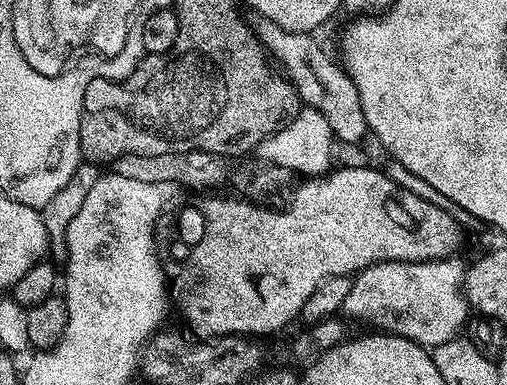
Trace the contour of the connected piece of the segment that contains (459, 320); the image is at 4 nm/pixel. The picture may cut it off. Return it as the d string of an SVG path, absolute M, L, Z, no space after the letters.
M444 259L441 261L376 261L374 265L370 265L368 269L362 269L360 273L352 280L351 290L349 295L345 295L345 303L341 306L342 312L348 313L355 321L364 321L367 327L370 327L375 331L382 331L384 333L392 333L398 337L404 337L409 339L413 343L424 347L434 347L445 343L446 341L451 341L453 338L460 336L461 330L459 329L468 324L469 316L469 306L467 303L467 298L463 296L463 274L465 272L464 266L458 265L458 260L455 259Z

